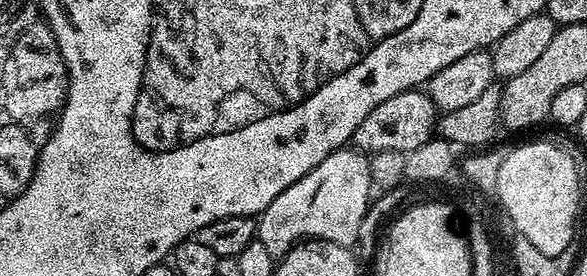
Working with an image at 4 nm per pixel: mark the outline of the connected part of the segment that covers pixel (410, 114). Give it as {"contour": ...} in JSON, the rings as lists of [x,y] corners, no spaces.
{"contour":[[[420,88],[408,89],[399,95],[391,95],[391,99],[383,99],[359,127],[355,127],[352,144],[360,152],[372,155],[379,152],[401,152],[404,154],[415,151],[415,147],[423,147],[423,143],[433,140],[437,128],[439,111],[433,105],[428,92]]]}

